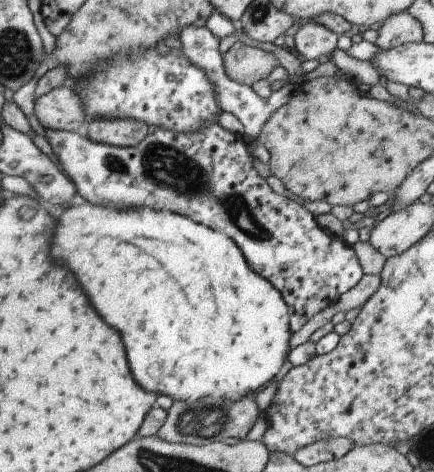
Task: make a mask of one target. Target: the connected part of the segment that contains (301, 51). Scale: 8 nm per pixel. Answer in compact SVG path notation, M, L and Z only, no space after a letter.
M310 20L295 33L293 52L303 61L319 60L337 48L338 36L323 25Z

